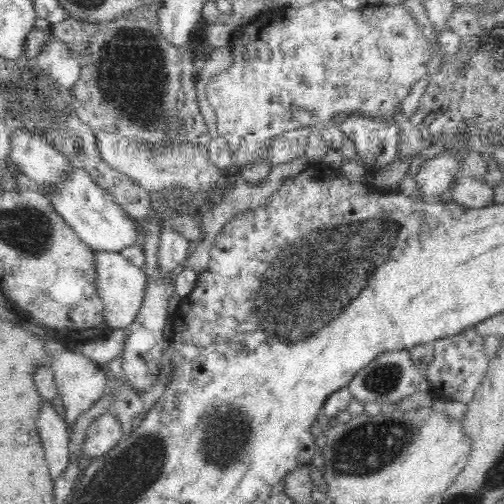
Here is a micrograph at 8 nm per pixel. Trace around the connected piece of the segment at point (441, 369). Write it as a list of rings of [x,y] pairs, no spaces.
[[[474,327],[432,342],[433,360],[427,370],[422,371],[430,383],[436,403],[443,400],[456,400],[468,404],[476,389],[482,384],[488,372],[489,360],[484,351],[484,337],[476,333]]]

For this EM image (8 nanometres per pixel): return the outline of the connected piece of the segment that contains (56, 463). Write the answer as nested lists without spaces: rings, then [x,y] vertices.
[[[42,402],[42,410],[38,416],[36,430],[45,452],[49,472],[53,478],[60,476],[70,462],[70,437],[66,423],[60,412],[50,402]]]

